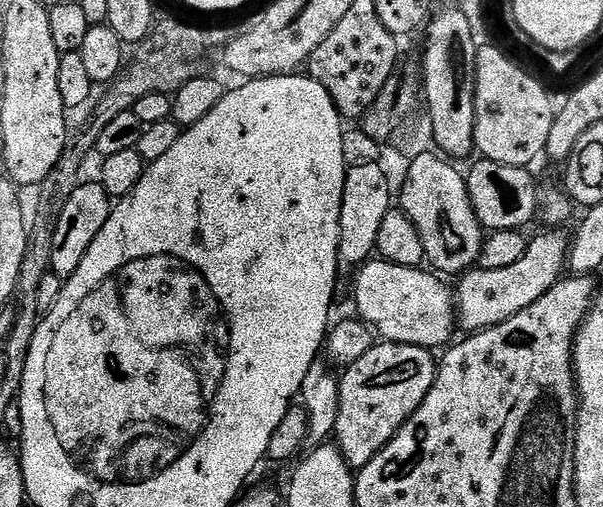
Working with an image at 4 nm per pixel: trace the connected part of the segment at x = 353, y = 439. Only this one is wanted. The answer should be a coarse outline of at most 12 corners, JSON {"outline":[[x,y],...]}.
{"outline":[[382,341],[341,372],[332,439],[368,465],[428,397],[438,363]]}

